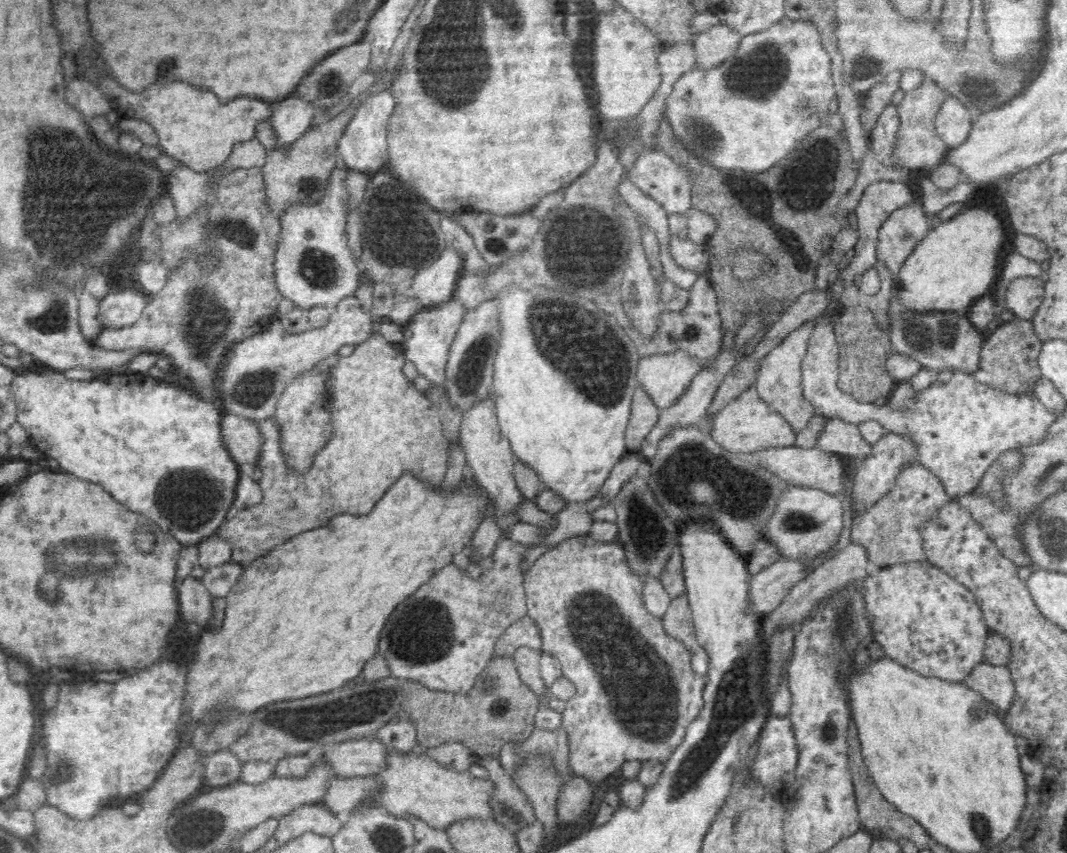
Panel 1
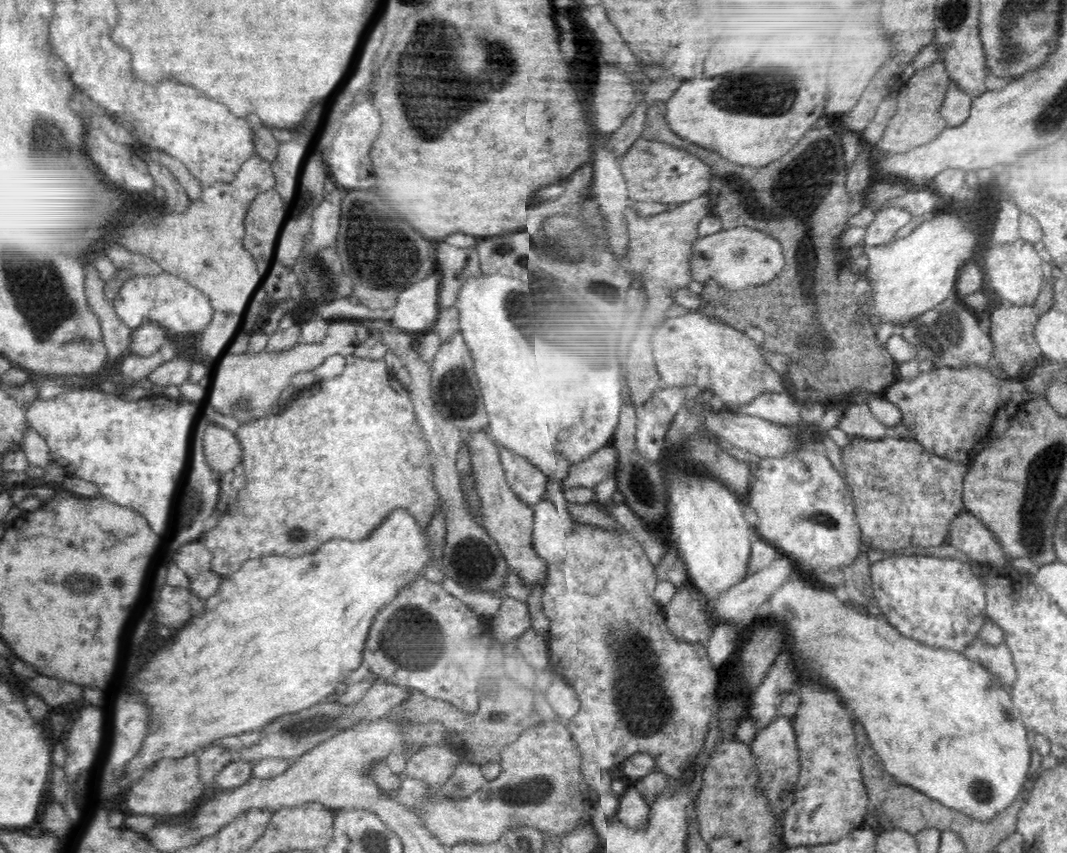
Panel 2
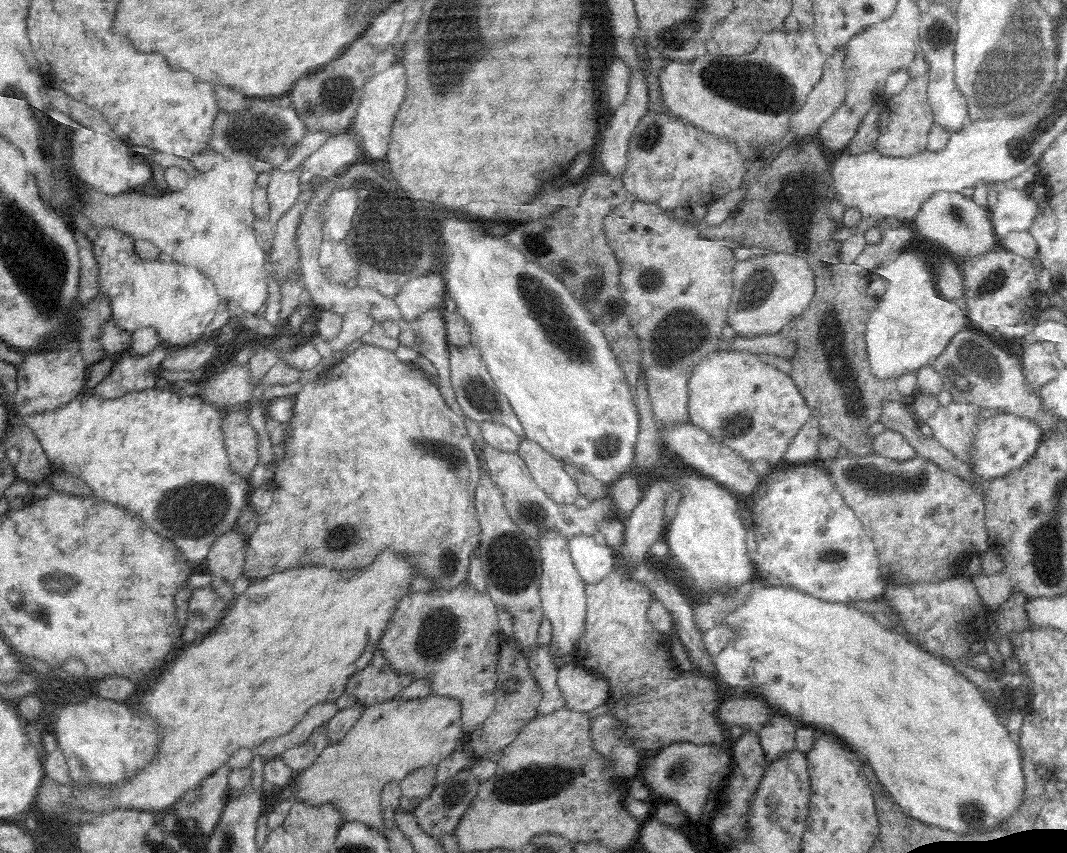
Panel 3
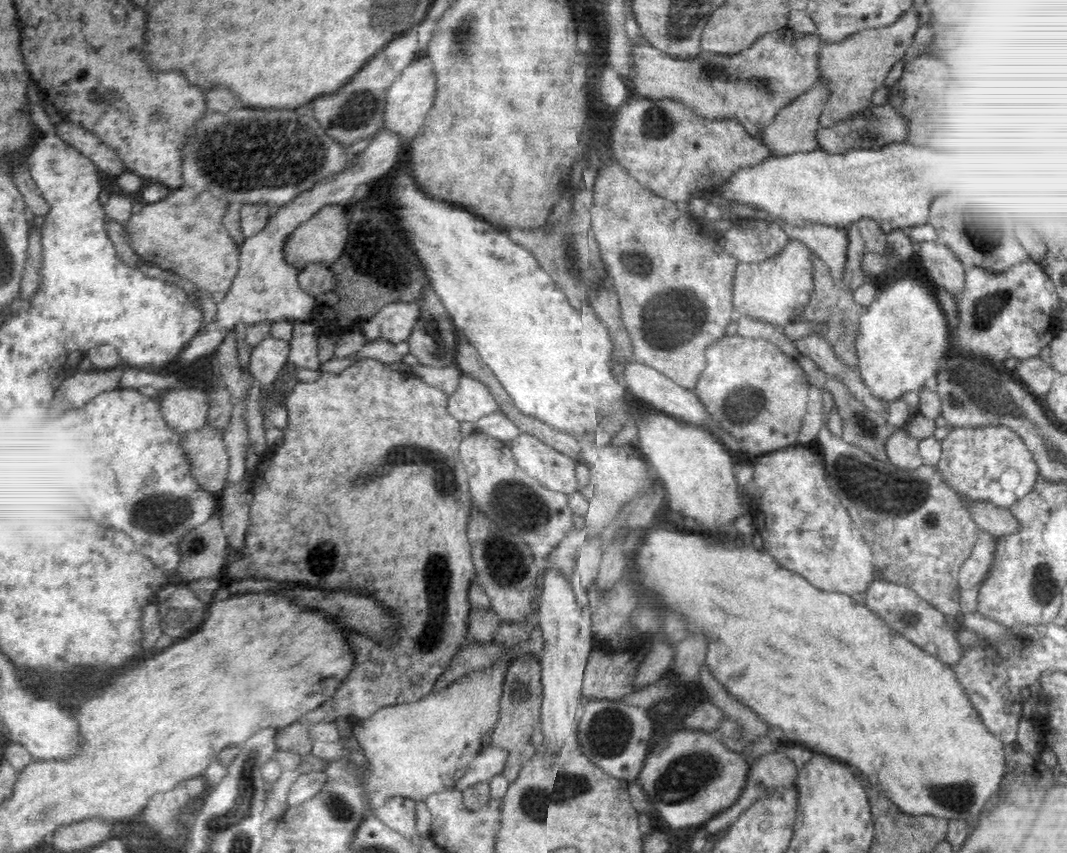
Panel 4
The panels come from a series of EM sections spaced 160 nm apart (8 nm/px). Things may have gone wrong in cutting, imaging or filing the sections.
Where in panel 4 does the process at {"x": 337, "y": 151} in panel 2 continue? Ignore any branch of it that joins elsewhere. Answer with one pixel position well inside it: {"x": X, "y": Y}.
{"x": 410, "y": 98}

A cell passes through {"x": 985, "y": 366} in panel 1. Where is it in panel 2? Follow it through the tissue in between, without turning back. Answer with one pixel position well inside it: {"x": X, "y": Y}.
{"x": 1012, "y": 327}

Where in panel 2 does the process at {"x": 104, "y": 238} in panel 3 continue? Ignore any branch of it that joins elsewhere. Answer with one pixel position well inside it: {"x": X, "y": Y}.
{"x": 169, "y": 302}

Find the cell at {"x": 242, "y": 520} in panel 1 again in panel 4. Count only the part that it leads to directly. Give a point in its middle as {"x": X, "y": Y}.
{"x": 406, "y": 534}

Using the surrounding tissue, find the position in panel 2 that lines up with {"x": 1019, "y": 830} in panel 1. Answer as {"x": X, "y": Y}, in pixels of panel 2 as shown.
{"x": 1032, "y": 807}

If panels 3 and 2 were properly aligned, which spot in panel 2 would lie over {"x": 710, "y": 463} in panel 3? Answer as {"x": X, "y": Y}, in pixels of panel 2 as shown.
{"x": 693, "y": 417}

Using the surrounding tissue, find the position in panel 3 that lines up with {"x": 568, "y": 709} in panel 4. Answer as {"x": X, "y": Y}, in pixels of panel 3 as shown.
{"x": 569, "y": 696}

